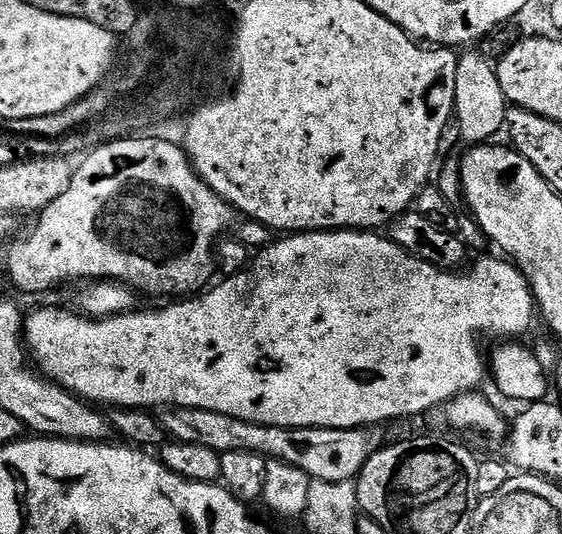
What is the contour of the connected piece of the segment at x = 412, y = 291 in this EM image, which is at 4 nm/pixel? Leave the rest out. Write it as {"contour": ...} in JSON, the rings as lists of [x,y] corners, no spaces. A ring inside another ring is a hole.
{"contour":[[[326,230],[323,232],[298,232],[296,234],[285,234],[280,238],[274,239],[273,243],[265,245],[256,253],[255,259],[250,263],[244,272],[234,272],[224,277],[225,281],[214,283],[204,294],[194,295],[192,298],[182,299],[180,302],[169,302],[166,308],[153,308],[150,312],[137,312],[130,310],[122,312],[119,316],[107,316],[104,318],[90,318],[76,311],[68,312],[65,308],[37,308],[33,313],[25,316],[25,343],[32,359],[39,365],[40,371],[54,380],[57,384],[62,384],[65,389],[72,392],[74,396],[86,401],[94,402],[101,406],[112,406],[115,408],[136,408],[144,410],[160,410],[166,406],[174,408],[199,408],[205,411],[217,411],[219,414],[230,415],[231,418],[245,420],[246,423],[254,426],[262,424],[265,428],[280,430],[283,428],[364,428],[366,426],[381,426],[384,420],[397,420],[400,416],[417,416],[420,412],[425,412],[428,408],[443,406],[453,397],[463,392],[471,392],[480,389],[481,379],[487,376],[487,360],[481,357],[481,332],[485,336],[501,336],[497,338],[521,338],[524,332],[529,332],[533,328],[533,315],[539,312],[538,305],[535,303],[533,290],[529,281],[525,279],[525,273],[517,267],[516,263],[508,259],[500,258],[496,260],[493,256],[485,256],[482,260],[477,260],[473,268],[466,267],[464,270],[446,270],[438,268],[436,265],[426,260],[420,260],[418,256],[412,256],[410,252],[399,247],[397,243],[390,240],[388,235],[378,234],[373,230]]]}

